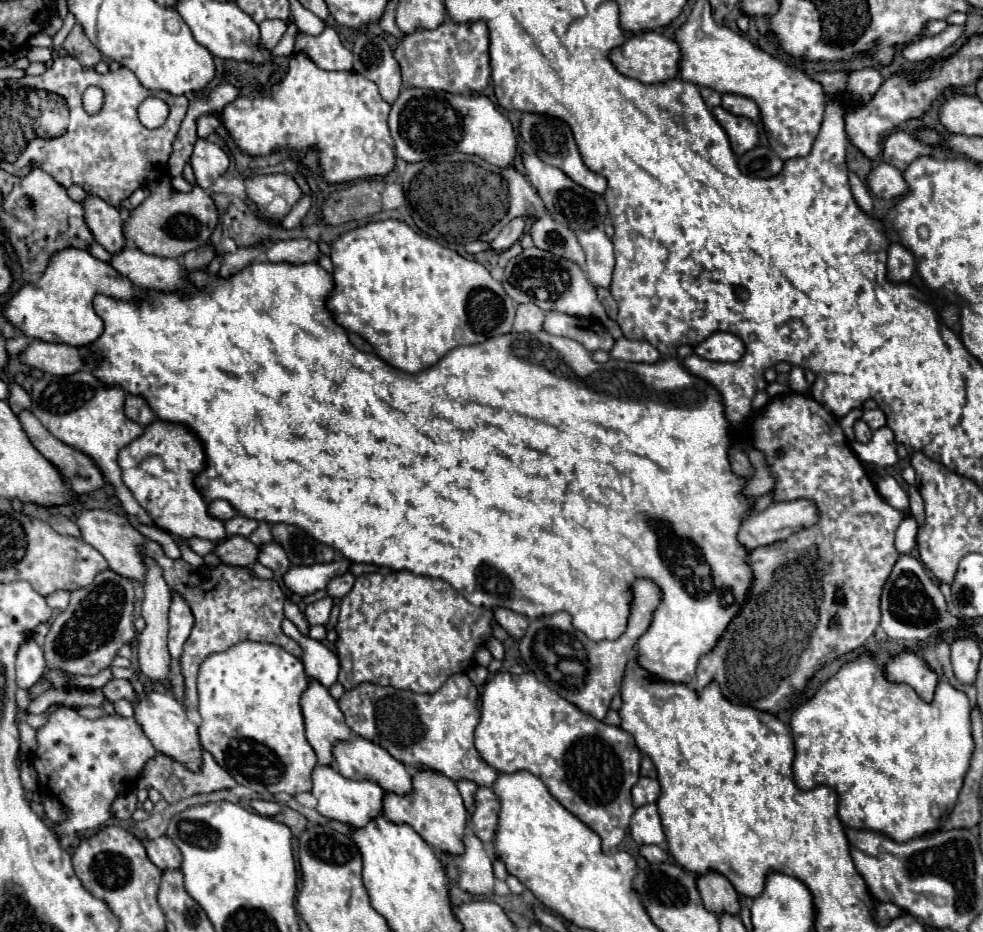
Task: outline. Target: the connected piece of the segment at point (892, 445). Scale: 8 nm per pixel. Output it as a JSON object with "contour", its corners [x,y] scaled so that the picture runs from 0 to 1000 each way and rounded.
{"contour":[[[903,457],[893,459],[883,476],[867,474],[867,483],[869,483],[869,487],[871,487],[877,496],[881,496],[881,498],[907,500],[907,498],[911,498],[911,494],[914,494],[909,464],[907,464]]]}

